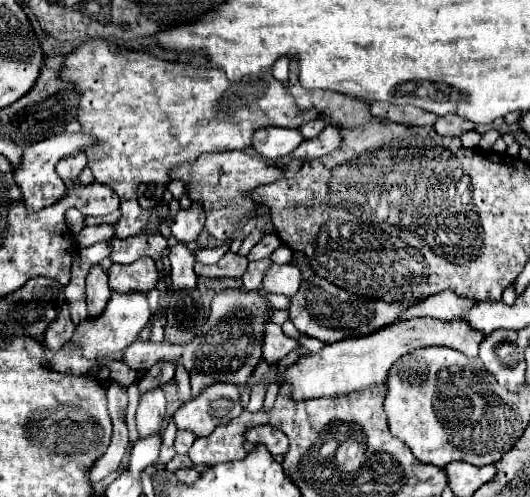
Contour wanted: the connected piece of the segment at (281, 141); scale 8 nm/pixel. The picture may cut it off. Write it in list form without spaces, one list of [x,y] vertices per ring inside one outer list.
[[[265,126],[253,134],[253,148],[265,158],[281,158],[291,154],[301,144],[301,134],[293,128]]]

